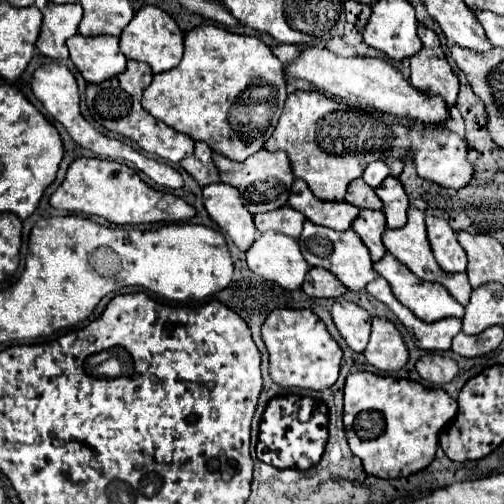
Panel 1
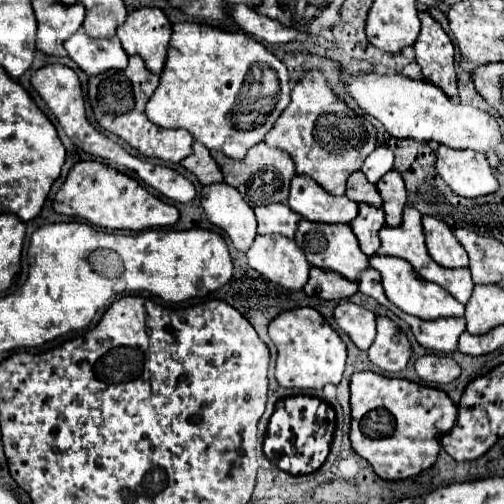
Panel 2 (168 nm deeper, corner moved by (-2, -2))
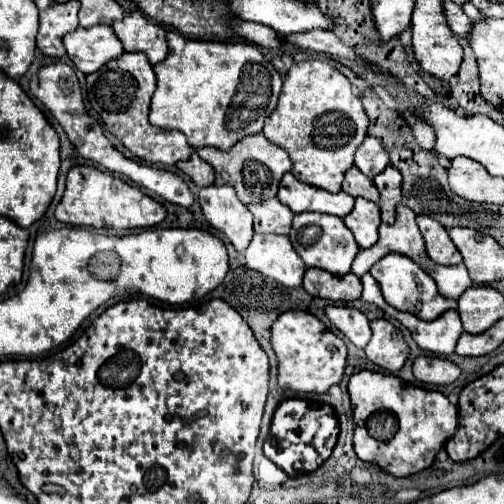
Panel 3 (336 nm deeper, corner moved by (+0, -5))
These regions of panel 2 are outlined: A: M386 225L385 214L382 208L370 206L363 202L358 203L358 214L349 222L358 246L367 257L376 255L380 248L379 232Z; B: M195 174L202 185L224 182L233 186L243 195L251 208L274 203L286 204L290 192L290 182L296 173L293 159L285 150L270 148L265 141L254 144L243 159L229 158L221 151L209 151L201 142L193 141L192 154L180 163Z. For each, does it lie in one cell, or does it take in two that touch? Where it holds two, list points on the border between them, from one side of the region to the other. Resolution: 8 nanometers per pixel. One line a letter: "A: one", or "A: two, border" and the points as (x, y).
A: one
B: two, border (210, 151), (209, 153), (220, 169), (224, 180)

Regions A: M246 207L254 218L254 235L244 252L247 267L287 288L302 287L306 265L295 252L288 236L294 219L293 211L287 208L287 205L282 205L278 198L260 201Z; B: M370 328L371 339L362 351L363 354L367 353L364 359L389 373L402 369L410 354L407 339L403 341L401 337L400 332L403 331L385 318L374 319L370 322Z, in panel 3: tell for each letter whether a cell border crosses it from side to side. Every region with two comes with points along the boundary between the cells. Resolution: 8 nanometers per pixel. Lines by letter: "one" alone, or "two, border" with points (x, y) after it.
A: two, border (254, 234), (276, 233), (287, 236)
B: one

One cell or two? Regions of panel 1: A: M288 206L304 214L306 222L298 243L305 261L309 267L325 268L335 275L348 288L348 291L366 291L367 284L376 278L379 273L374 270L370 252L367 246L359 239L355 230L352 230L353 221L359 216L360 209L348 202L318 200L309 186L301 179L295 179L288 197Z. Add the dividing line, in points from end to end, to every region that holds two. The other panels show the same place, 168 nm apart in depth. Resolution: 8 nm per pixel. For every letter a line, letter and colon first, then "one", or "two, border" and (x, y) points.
A: two, border (306, 220), (308, 219), (315, 224), (332, 229), (345, 230), (349, 227), (351, 228)

